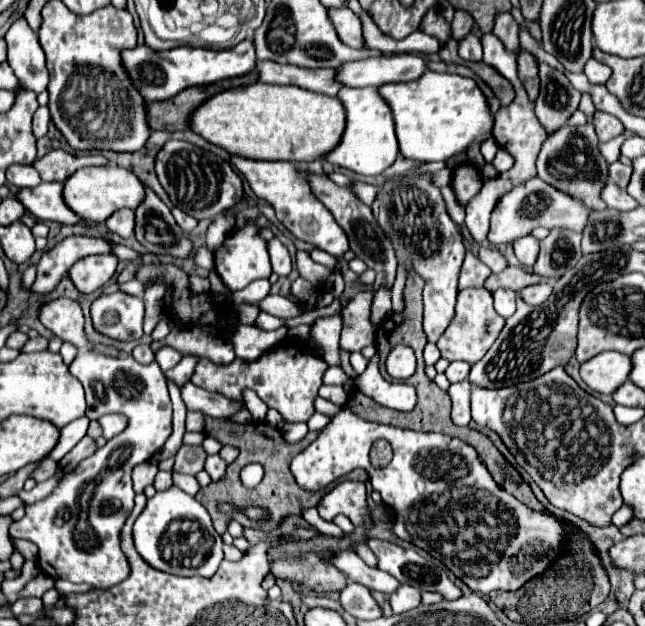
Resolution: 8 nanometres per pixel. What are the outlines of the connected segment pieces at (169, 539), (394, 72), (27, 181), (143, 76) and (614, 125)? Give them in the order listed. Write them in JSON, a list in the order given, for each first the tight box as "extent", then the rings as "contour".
[{"extent":[134,486,224,576],"contour":[[[176,486],[148,498],[136,522],[144,522],[144,526],[134,526],[136,550],[156,570],[176,576],[212,576],[224,560],[222,538],[214,530],[210,514],[196,498]]]},{"extent":[336,54,426,86],"contour":[[[396,54],[380,58],[364,58],[356,62],[346,62],[336,70],[336,82],[342,86],[382,86],[388,82],[410,82],[416,80],[426,70],[420,56]]]},{"extent":[6,164,40,188],"contour":[[[12,164],[6,172],[8,184],[16,188],[32,188],[40,184],[40,174],[36,172],[34,166],[22,166],[22,164]]]},{"extent":[120,38,256,102],"contour":[[[250,38],[236,44],[230,50],[218,50],[218,52],[206,50],[206,48],[192,48],[192,46],[178,46],[174,50],[156,52],[148,48],[146,44],[138,44],[132,50],[124,50],[120,58],[132,84],[140,90],[142,98],[146,98],[148,102],[168,100],[190,86],[200,86],[200,84],[206,86],[220,80],[244,76],[256,66],[256,54],[254,54],[254,46]]]},{"extent":[594,112,624,142],"contour":[[[606,112],[594,114],[594,126],[596,126],[596,134],[598,134],[600,142],[608,142],[608,140],[612,140],[624,132],[622,122],[616,116],[610,116]]]}]

